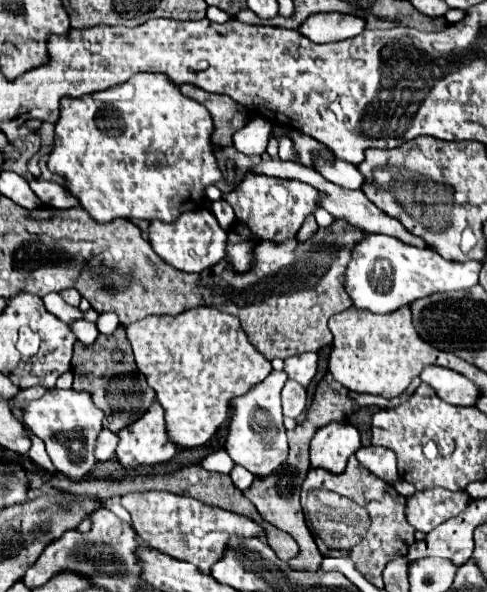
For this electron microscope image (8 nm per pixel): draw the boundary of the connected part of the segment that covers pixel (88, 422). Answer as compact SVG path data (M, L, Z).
M50 389L38 401L28 403L22 421L44 441L54 467L72 481L80 481L96 463L94 447L102 427L104 411L96 409L92 395L74 389Z

